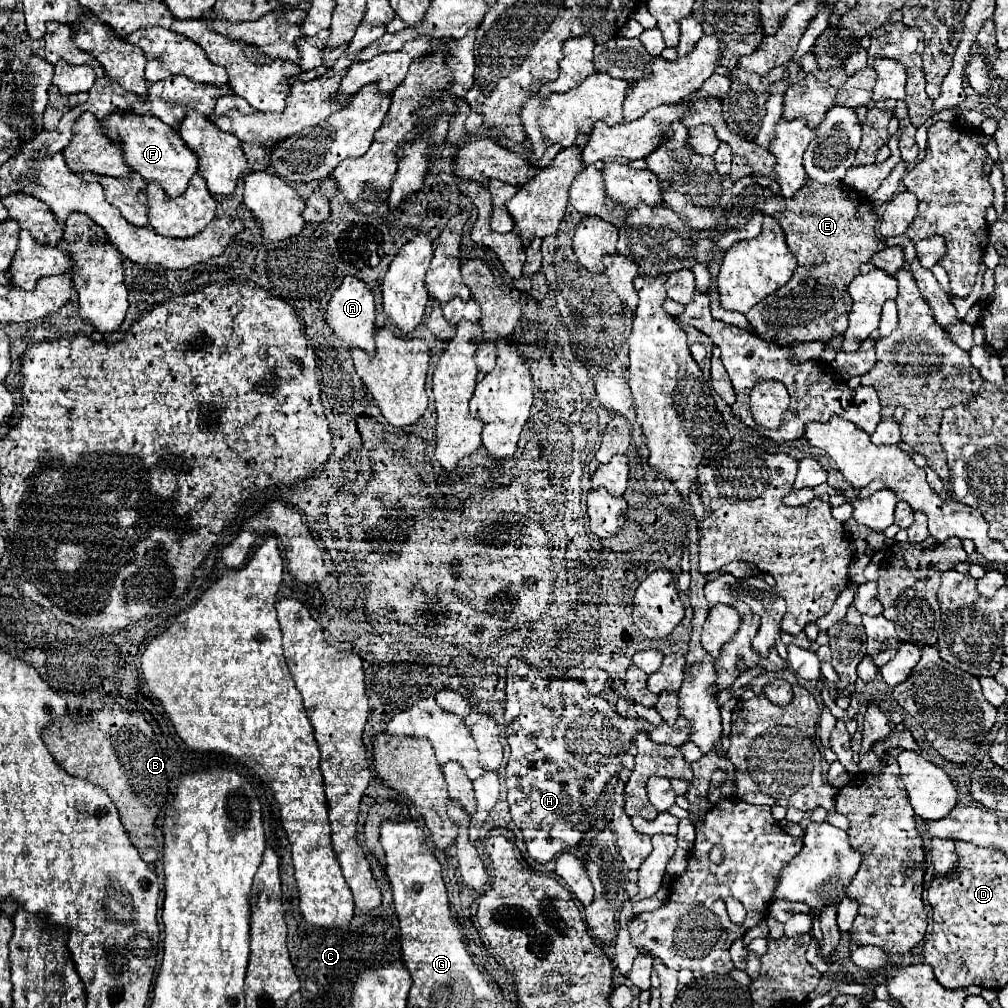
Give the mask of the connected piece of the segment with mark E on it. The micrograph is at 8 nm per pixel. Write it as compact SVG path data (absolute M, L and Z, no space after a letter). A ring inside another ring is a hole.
M807 181L791 199L775 197L769 189L765 191L763 215L773 217L781 225L799 267L787 285L747 313L747 319L761 339L767 343L827 341L831 335L845 333L847 315L851 311L851 295L847 293L847 287L855 275L859 275L859 265L867 263L873 253L883 249L883 241L875 227L877 213L869 205L865 195L849 189L845 183L821 185ZM809 293L815 295L813 299L821 295L815 309L803 307Z

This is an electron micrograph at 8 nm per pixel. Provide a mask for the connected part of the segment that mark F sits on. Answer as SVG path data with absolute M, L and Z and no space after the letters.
M115 113L101 119L105 133L111 139L119 139L123 143L123 155L131 169L137 171L145 181L159 181L169 197L177 197L189 185L189 179L197 173L197 157L183 143L179 131L157 117L149 115L133 115L133 113Z

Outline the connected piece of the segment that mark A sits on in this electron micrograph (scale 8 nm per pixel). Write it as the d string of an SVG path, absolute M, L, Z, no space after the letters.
M347 275L341 283L341 287L333 293L333 297L329 299L329 307L327 307L327 323L333 329L333 333L343 339L349 347L359 347L367 353L375 353L375 303L373 303L373 295L367 289L367 285L363 281L359 281L353 275Z

